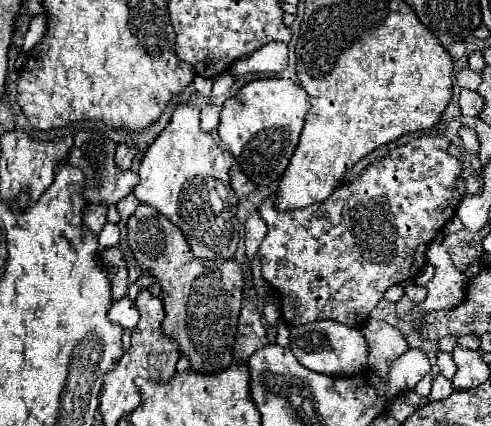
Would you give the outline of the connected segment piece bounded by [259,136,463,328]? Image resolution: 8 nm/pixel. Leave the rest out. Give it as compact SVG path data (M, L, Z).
M443 136L411 140L371 164L357 180L343 184L323 204L311 204L295 212L277 212L273 198L263 200L259 214L267 224L267 236L259 248L261 270L281 300L281 316L287 326L331 318L353 328L363 328L389 286L415 278L423 270L427 246L441 232L443 224L453 218L459 204L451 188L463 164L447 148L449 140Z

